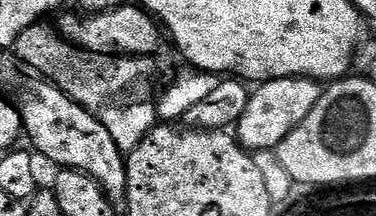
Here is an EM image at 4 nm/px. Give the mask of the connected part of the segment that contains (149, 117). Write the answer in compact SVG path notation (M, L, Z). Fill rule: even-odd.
M45 25L27 28L17 37L16 57L25 65L34 66L71 100L87 107L111 132L111 136L115 136L115 144L119 144L122 154L128 156L159 122L157 103L153 99L156 61L153 58L112 58L92 54L65 41L52 25Z

